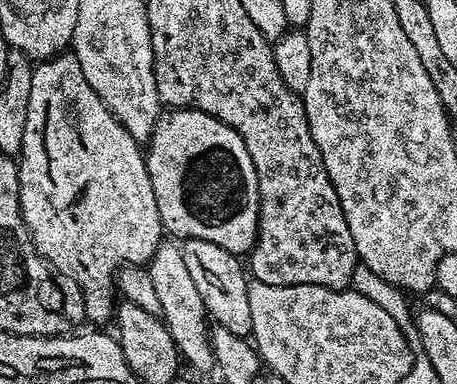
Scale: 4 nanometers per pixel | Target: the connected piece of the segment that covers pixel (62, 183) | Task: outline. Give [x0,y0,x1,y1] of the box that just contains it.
[17,51,164,322]

